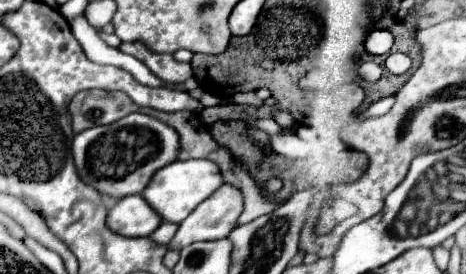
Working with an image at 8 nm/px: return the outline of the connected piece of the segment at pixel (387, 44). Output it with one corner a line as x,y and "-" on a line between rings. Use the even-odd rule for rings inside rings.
372,31
366,39
366,51
372,55
382,55
388,53
394,43
394,37
390,31

